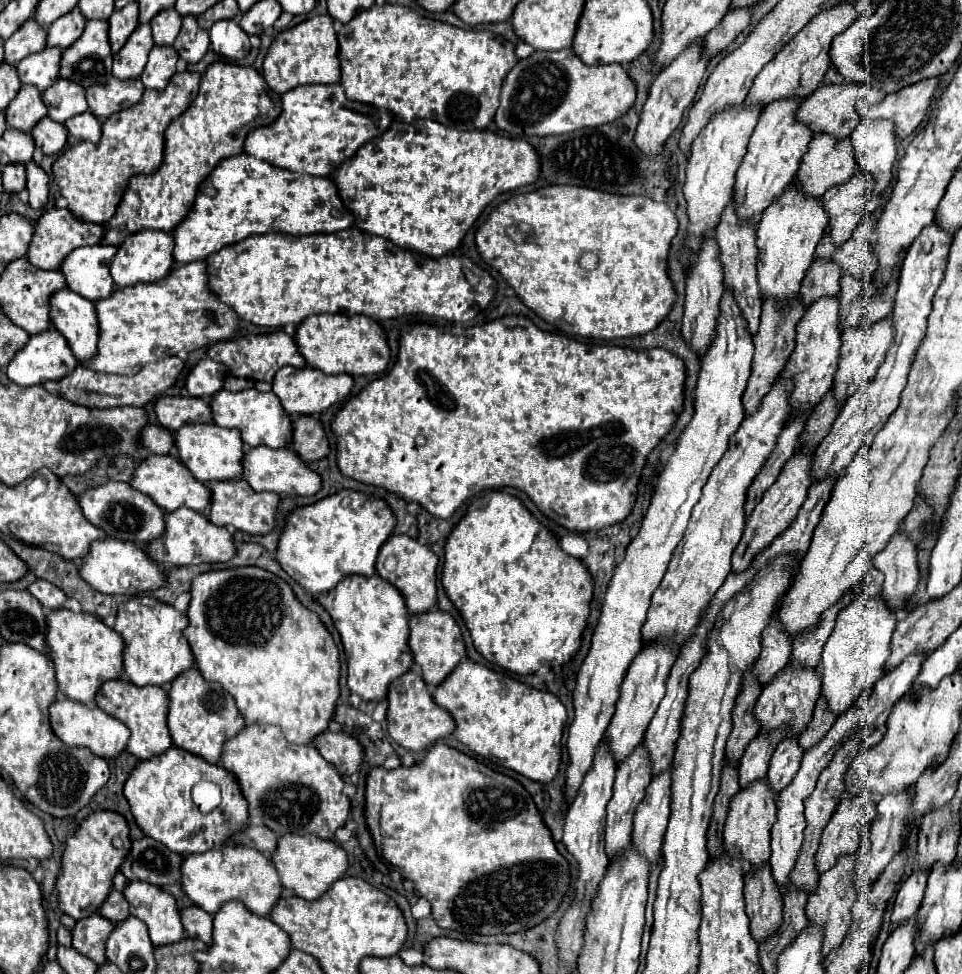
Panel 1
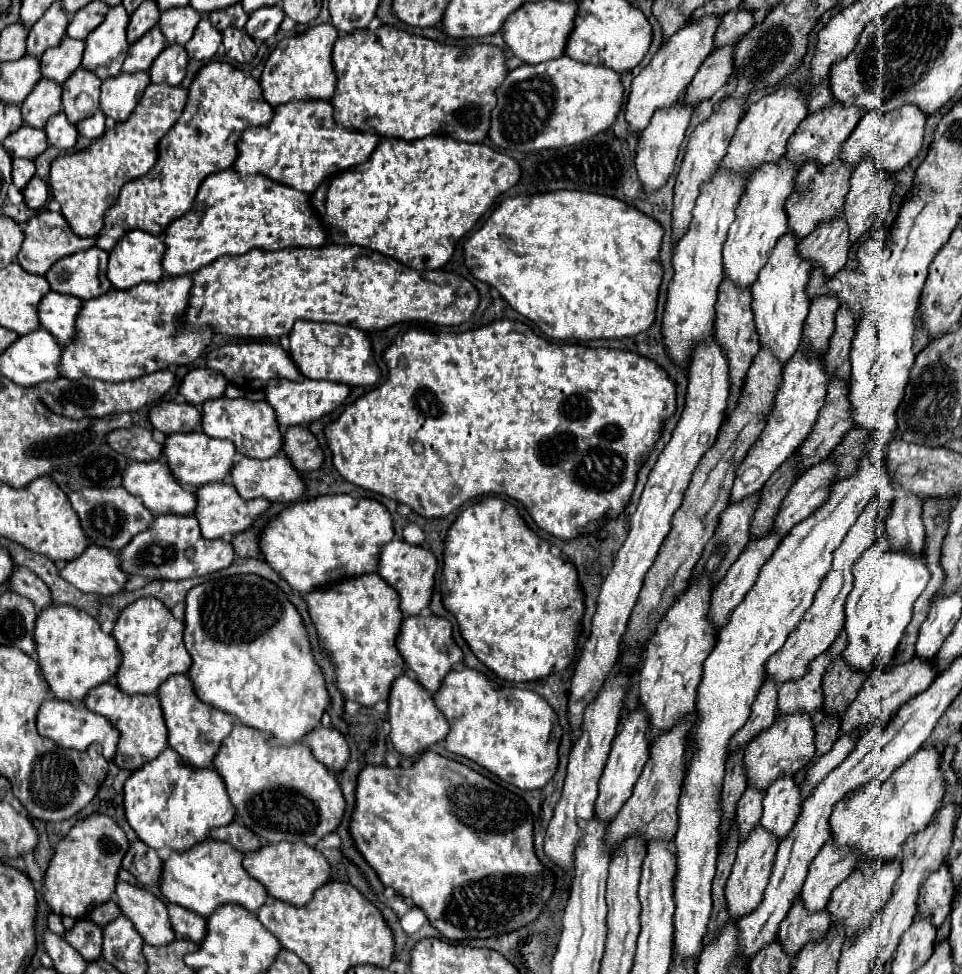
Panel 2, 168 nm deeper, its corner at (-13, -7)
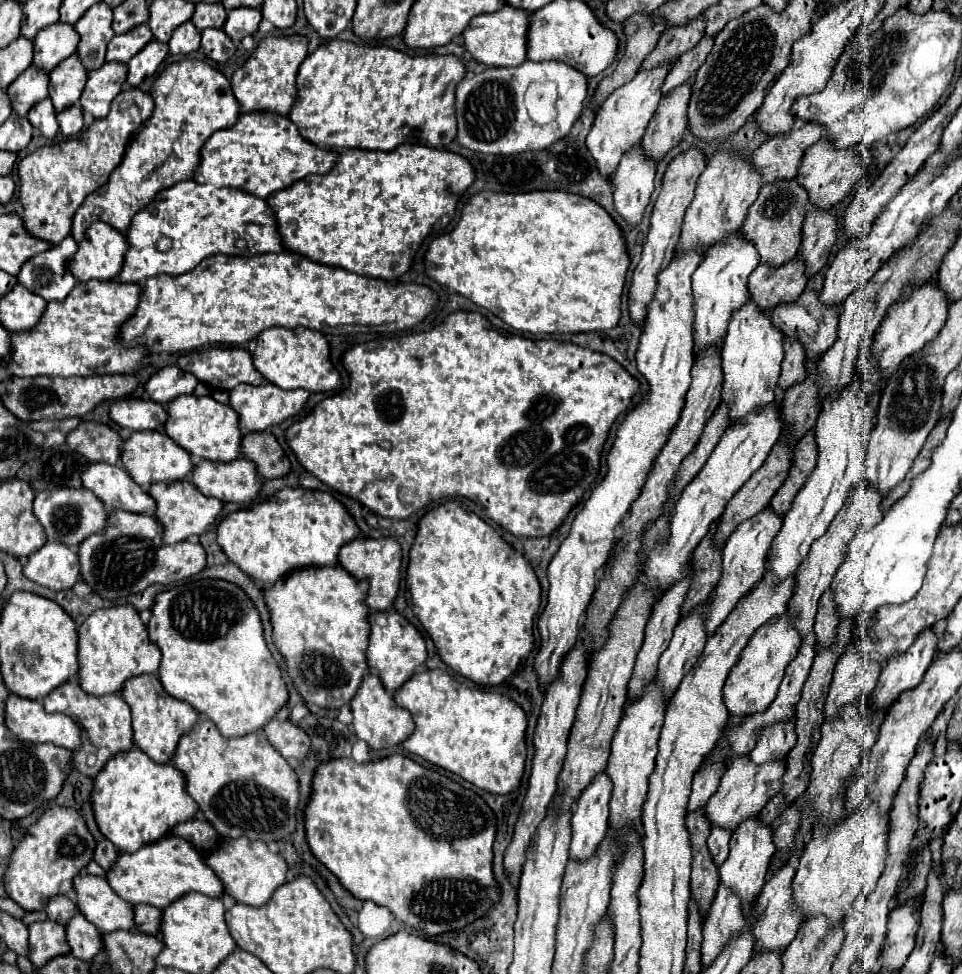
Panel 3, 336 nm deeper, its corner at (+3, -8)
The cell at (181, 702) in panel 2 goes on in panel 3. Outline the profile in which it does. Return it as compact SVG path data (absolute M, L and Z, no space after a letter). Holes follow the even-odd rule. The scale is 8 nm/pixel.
M142 674L142 676L130 678L122 688L122 696L132 710L132 728L134 728L136 746L140 750L144 750L158 764L170 762L180 738L196 726L198 712L192 706L188 706L186 702L172 698L162 688L158 674Z

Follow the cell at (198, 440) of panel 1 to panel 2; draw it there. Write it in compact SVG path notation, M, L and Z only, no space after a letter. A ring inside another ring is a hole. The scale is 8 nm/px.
M192 431L192 433L172 433L166 437L164 441L164 457L168 463L168 469L172 473L172 477L184 487L194 491L200 485L206 483L214 483L214 481L226 481L226 477L230 475L234 457L236 457L236 449L232 445L232 441L224 441L224 439L212 439L208 435L204 435L202 431Z

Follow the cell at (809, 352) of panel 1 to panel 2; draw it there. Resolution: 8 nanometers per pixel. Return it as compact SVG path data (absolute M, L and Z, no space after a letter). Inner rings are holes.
M798 349L796 355L784 365L782 381L774 397L774 407L766 417L766 427L762 429L758 441L748 449L742 463L736 467L734 485L730 489L730 503L742 501L742 497L758 493L768 477L800 447L824 405L828 381L830 377L824 373L824 357L804 357Z

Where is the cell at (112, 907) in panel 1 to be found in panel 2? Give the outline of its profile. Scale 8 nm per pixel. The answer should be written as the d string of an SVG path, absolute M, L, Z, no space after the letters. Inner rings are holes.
M110 899L108 903L104 903L104 905L94 907L94 909L88 913L90 921L92 921L92 923L96 923L96 925L100 925L100 927L104 927L106 923L110 923L110 921L112 921L112 919L116 919L118 915L120 915L118 905L114 905L114 901L112 901L112 899Z

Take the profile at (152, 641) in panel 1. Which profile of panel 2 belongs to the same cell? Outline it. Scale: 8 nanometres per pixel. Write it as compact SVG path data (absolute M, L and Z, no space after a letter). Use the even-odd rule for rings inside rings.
M142 597L120 611L112 637L118 643L122 663L116 671L116 685L128 695L154 695L156 689L172 673L186 673L192 665L182 641L182 619L174 619L172 613L154 597Z

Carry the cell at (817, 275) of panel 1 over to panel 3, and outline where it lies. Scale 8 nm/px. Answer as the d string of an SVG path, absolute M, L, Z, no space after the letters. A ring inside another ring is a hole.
M784 338L784 362L782 362L780 378L778 378L778 386L782 390L804 380L804 374L806 374L804 354L806 354L804 346L796 338Z

